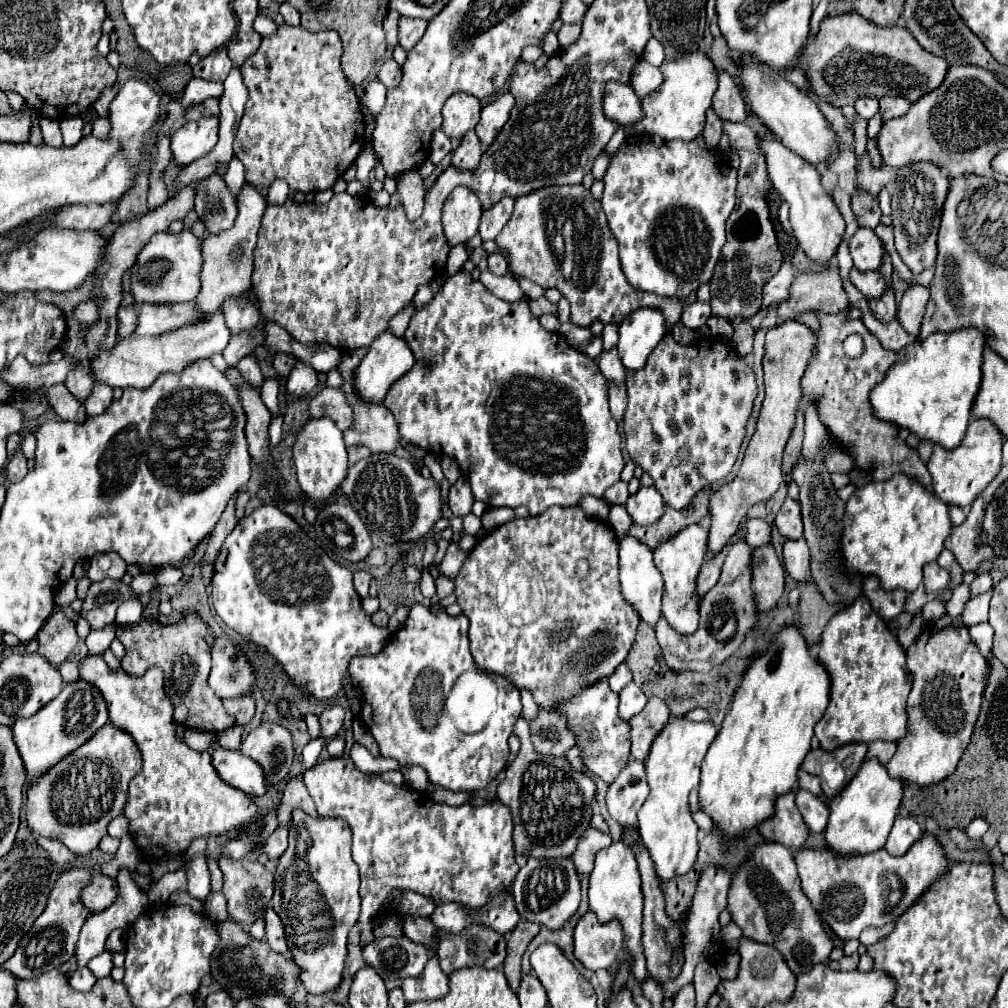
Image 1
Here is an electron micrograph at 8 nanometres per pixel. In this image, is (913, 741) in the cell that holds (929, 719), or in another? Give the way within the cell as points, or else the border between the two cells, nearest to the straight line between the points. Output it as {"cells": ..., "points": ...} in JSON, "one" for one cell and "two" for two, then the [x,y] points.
{"cells":"one","points":[[920,732]]}

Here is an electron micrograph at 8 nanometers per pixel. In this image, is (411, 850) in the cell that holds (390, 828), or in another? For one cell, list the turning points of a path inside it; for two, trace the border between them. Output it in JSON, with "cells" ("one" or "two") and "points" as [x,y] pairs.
{"cells":"one","points":[[390,846]]}

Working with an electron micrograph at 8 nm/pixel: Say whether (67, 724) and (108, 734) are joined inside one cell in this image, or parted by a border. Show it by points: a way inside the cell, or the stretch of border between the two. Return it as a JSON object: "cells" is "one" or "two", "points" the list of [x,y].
{"cells":"two","points":[[29,781],[34,781],[38,776],[44,775],[54,764],[60,763],[64,756],[80,748],[86,740],[92,738],[109,721]]}

